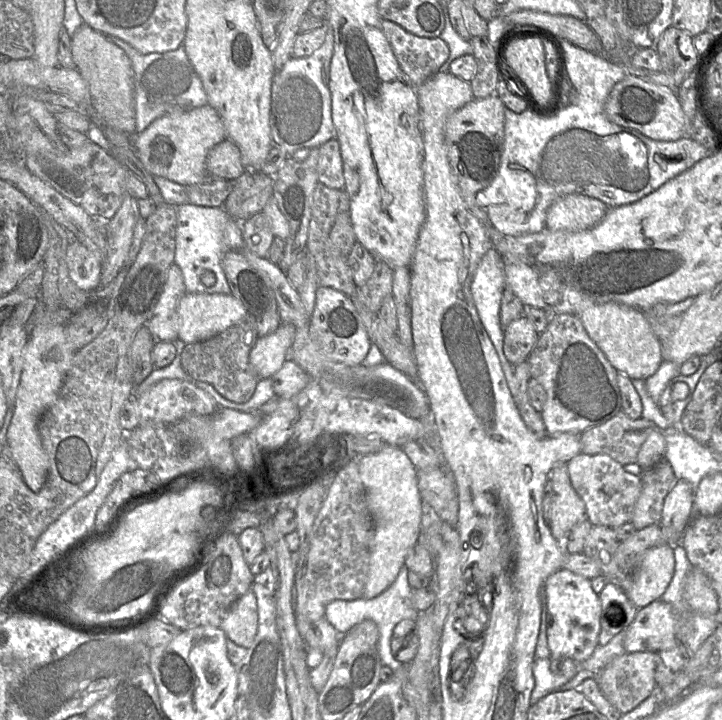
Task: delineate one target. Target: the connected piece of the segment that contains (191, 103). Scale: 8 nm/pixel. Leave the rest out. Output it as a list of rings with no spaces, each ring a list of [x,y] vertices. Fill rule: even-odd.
[[[107,36],[124,50],[131,61],[134,82],[135,132],[143,132],[155,119],[172,112],[187,111],[208,103],[202,82],[183,46],[163,53],[142,54],[127,42]]]

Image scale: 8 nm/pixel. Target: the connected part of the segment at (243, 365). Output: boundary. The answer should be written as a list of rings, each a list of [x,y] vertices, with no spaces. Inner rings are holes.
[[[247,313],[241,321],[213,338],[186,344],[181,353],[182,367],[194,379],[212,385],[227,400],[235,403],[247,402],[259,382],[249,362],[249,354],[258,338],[256,317]]]

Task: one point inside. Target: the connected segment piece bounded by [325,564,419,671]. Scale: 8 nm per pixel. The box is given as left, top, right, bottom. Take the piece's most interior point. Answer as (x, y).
(395, 604)

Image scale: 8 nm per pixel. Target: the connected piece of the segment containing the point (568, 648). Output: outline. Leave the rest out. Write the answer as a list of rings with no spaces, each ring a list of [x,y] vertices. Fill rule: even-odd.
[[[567,569],[551,574],[544,583],[547,607],[547,643],[549,658],[567,657],[578,663],[586,660],[599,645],[601,602],[589,579]]]

